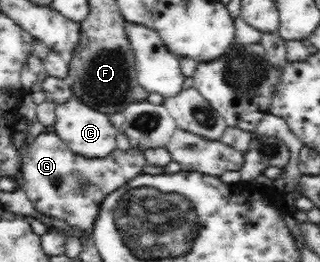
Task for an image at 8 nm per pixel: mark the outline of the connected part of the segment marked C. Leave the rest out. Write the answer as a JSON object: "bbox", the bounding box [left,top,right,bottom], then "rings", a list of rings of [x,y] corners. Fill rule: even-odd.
{"bbox":[55,99,117,158],"rings":[[[70,99],[65,103],[57,104],[55,109],[55,134],[74,153],[87,158],[107,158],[117,148],[117,127],[109,120],[106,113],[99,113],[95,109],[89,109],[87,105],[81,103],[79,99]]]}

